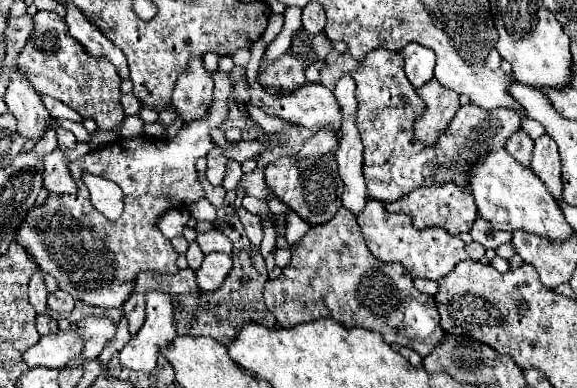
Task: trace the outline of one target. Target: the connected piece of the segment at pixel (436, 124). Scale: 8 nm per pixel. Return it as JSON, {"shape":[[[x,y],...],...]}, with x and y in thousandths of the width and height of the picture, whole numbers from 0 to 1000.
{"shape":[[[757,204],[737,214],[730,229],[723,229],[723,240],[737,265],[737,286],[719,307],[716,343],[723,363],[750,379],[761,348],[778,327],[792,281],[799,276],[795,245],[782,229],[771,229]]]}

